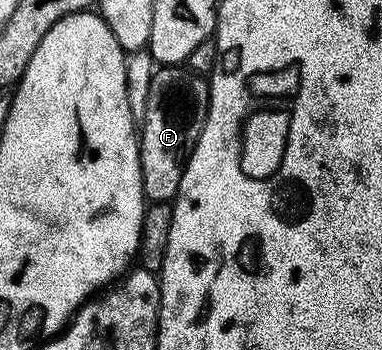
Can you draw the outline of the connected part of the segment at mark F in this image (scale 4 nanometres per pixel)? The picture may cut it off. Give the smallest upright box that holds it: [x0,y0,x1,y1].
[140,65,210,203]

